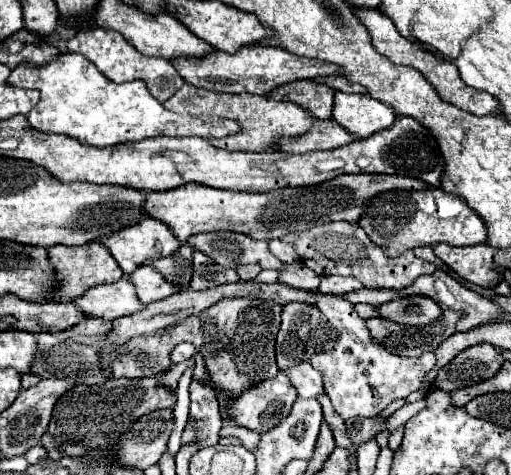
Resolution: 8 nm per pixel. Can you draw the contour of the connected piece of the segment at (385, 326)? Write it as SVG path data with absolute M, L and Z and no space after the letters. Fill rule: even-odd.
M445 310L443 318L431 326L399 326L385 318L369 318L371 340L385 346L387 352L397 356L421 356L425 352L435 352L439 344L449 338L455 330L459 314Z

